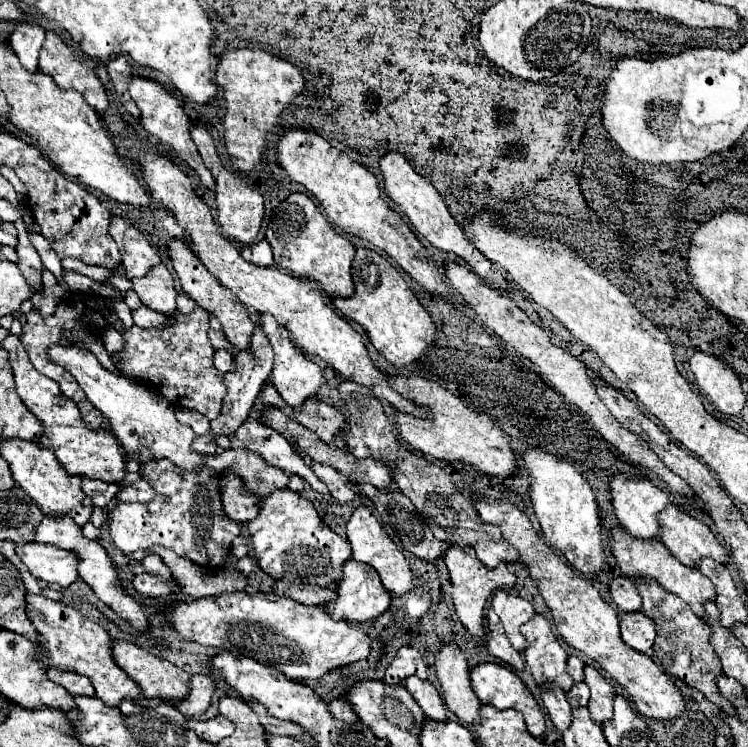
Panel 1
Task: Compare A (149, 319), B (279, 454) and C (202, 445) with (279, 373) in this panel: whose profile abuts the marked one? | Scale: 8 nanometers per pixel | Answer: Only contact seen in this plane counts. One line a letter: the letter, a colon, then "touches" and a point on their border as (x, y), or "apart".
A: apart
B: apart
C: touches (271, 347)

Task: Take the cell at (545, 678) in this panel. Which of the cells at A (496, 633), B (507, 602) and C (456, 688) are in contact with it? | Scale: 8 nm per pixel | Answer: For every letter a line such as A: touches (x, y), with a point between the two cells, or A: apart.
A: touches (524, 660)
B: touches (521, 631)
C: apart

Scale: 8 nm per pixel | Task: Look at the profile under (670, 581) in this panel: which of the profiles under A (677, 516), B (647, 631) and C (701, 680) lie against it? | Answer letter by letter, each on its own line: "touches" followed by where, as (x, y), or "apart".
A: touches (674, 556)
B: apart
C: touches (673, 594)

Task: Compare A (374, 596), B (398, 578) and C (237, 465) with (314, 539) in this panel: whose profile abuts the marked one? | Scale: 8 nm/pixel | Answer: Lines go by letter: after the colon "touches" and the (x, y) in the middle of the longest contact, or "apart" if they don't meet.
A: touches (341, 572)
B: touches (350, 546)
C: touches (272, 490)

